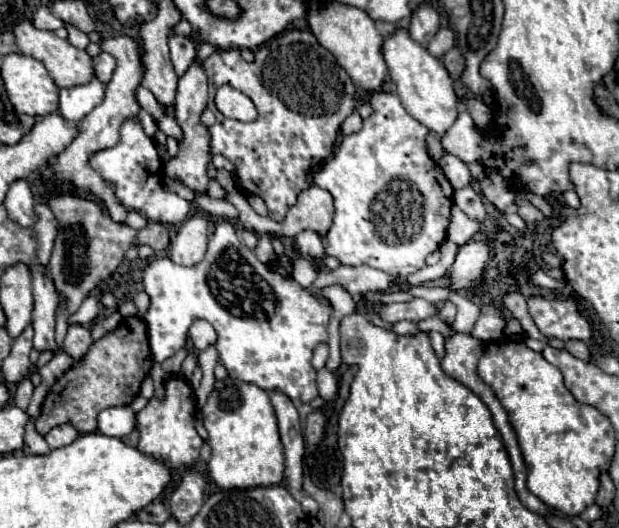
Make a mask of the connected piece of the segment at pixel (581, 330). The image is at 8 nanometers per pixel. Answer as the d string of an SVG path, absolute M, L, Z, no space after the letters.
M530 295L526 297L526 303L528 313L542 335L562 341L578 339L588 345L594 343L592 327L574 299L546 299L542 295Z

